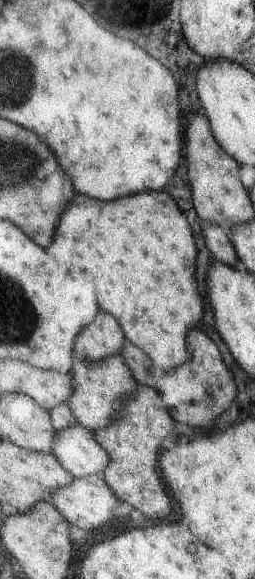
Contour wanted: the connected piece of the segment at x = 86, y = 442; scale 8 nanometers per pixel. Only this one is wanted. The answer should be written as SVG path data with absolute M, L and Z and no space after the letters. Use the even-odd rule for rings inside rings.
M81 423L56 432L53 454L75 478L102 474L111 460L94 432Z

